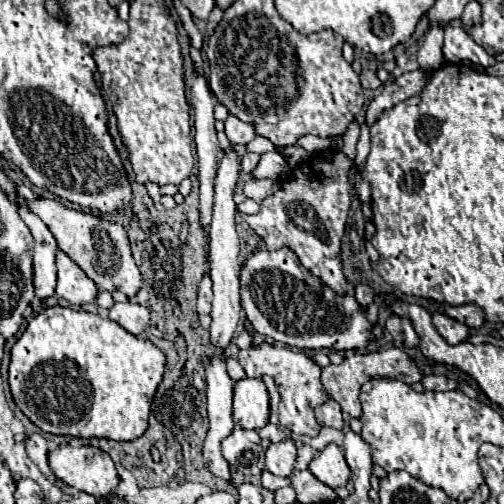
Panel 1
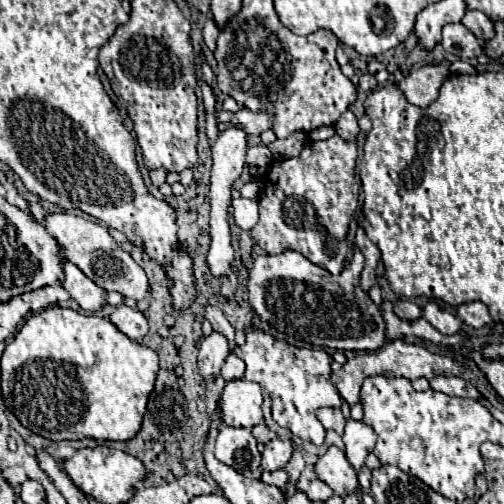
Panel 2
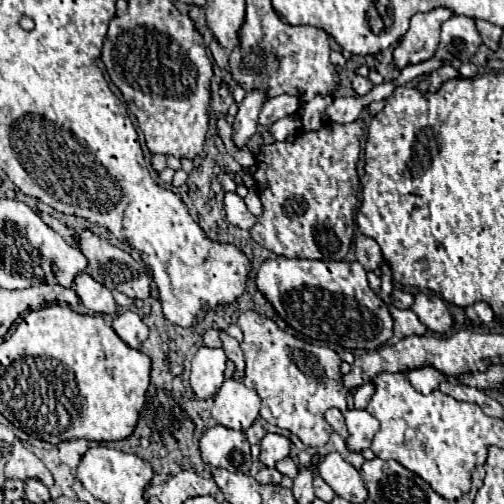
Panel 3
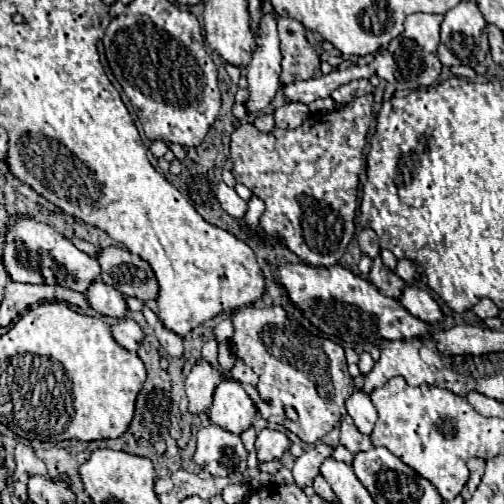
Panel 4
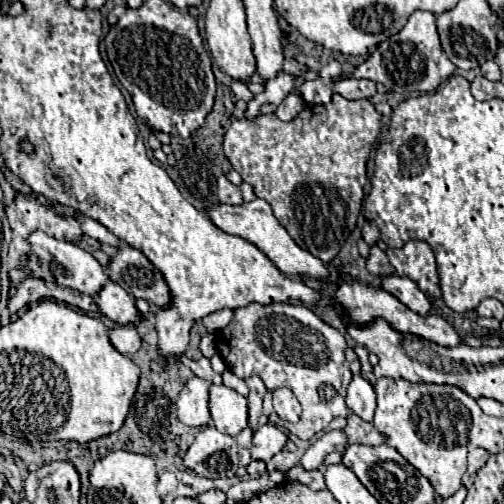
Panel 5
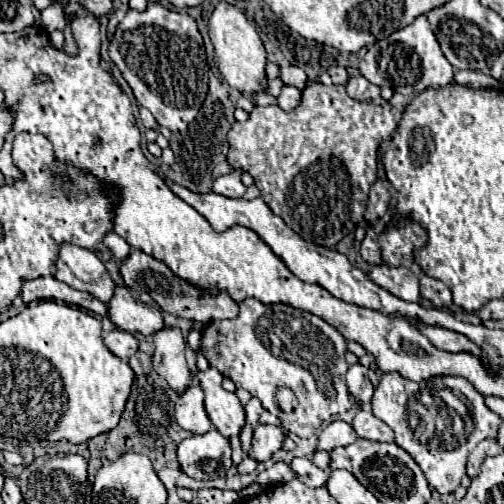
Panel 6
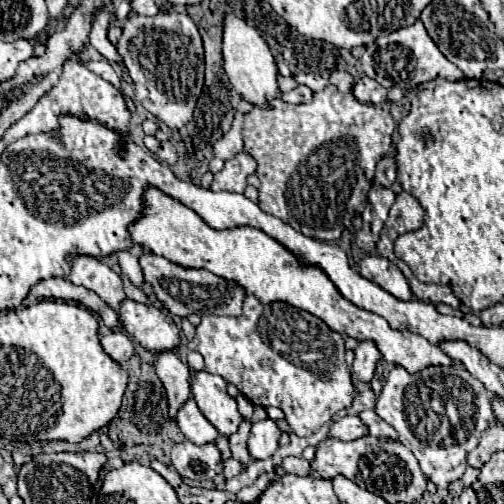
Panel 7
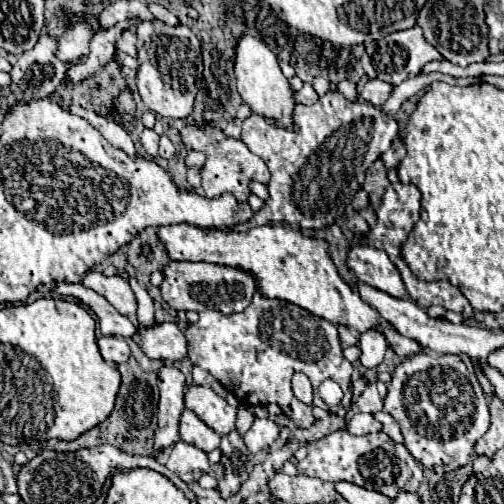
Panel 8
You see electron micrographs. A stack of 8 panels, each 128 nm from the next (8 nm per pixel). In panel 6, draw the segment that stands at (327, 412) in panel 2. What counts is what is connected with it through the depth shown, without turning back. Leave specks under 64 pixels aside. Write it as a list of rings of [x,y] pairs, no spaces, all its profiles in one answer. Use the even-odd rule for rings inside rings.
[[[358,410],[352,426],[360,438],[378,440],[378,442],[394,442],[394,432],[390,426],[386,426],[382,420],[378,420],[370,410]]]

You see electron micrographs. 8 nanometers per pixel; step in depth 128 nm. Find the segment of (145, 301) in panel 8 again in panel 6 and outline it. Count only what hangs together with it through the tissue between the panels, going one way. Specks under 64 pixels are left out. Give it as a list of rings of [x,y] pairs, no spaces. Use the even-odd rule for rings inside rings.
[[[112,232],[112,234],[106,234],[104,242],[106,242],[106,246],[110,248],[110,252],[118,258],[118,262],[124,262],[124,260],[128,258],[128,254],[130,254],[130,246],[126,244],[124,238],[120,238],[118,234]]]

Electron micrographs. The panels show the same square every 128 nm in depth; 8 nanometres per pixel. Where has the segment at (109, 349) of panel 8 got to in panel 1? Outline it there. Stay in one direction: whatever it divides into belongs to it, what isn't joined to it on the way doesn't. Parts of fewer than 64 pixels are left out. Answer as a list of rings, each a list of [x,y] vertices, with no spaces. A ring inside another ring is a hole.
[[[116,302],[110,308],[110,320],[118,322],[124,330],[128,330],[134,336],[140,336],[150,320],[150,312],[146,306],[142,304],[132,304],[132,302]]]

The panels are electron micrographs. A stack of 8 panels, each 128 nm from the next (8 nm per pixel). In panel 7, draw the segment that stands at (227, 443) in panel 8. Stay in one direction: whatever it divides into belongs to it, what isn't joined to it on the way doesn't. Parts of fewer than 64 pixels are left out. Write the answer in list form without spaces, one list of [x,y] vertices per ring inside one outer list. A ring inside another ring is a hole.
[[[242,422],[240,428],[228,438],[230,450],[232,450],[232,458],[238,460],[242,464],[242,468],[246,468],[248,466],[248,460],[250,460],[250,454],[248,454],[248,448],[246,448],[250,426],[252,426],[252,422]]]

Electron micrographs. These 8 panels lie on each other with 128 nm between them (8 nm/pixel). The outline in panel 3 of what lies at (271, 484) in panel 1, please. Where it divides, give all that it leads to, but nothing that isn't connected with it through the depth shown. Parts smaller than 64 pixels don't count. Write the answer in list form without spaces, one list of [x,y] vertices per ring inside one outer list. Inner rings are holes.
[[[264,468],[264,470],[260,470],[254,478],[256,478],[260,484],[280,484],[282,474],[280,474],[278,470],[274,470],[274,468]]]

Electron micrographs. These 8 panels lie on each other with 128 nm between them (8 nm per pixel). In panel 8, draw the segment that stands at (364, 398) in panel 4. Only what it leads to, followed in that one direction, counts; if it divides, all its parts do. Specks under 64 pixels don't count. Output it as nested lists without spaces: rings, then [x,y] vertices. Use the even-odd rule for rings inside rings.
[[[368,330],[360,336],[360,350],[362,350],[362,364],[366,368],[374,368],[382,362],[386,350],[388,350],[388,342],[386,336],[380,330]]]

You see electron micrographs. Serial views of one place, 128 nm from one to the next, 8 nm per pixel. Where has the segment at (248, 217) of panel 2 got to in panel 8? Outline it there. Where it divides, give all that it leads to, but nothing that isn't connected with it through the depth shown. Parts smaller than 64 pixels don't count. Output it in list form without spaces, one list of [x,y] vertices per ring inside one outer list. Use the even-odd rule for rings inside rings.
[[[188,122],[182,128],[180,134],[182,134],[182,142],[188,148],[202,150],[206,154],[206,162],[204,162],[204,166],[200,170],[200,176],[202,176],[204,194],[208,198],[218,198],[224,192],[230,192],[238,202],[246,202],[248,196],[250,196],[250,182],[252,180],[262,182],[262,184],[268,184],[270,172],[268,172],[268,166],[264,164],[264,160],[258,158],[256,154],[252,154],[242,140],[236,140],[236,138],[226,136],[214,124],[204,122],[204,126],[198,126],[196,122]]]

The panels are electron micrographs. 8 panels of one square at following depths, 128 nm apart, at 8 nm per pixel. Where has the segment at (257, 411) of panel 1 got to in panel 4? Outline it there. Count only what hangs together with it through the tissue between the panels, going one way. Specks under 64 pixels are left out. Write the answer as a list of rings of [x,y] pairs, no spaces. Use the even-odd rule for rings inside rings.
[[[222,380],[216,386],[214,402],[208,410],[212,424],[216,424],[228,432],[242,434],[244,430],[250,428],[254,414],[256,414],[254,404],[238,382]]]

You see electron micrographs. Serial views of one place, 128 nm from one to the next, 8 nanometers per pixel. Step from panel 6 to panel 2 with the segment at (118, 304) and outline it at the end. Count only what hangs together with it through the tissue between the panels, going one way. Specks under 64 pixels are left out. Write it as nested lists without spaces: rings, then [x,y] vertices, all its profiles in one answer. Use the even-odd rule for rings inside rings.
[[[72,262],[64,264],[64,290],[86,310],[86,312],[96,312],[106,304],[106,290],[96,286],[88,276],[82,274],[78,266]]]

